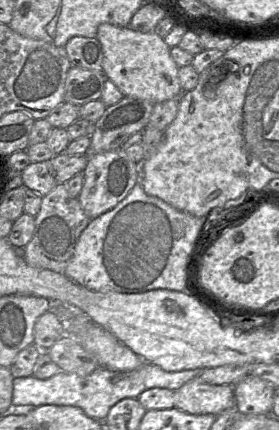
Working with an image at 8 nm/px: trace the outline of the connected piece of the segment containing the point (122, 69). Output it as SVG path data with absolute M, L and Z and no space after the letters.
M102 23L97 30L97 39L103 49L102 70L125 97L136 97L151 103L179 98L183 93L179 80L179 66L170 54L164 37L155 32L139 32L130 27Z

